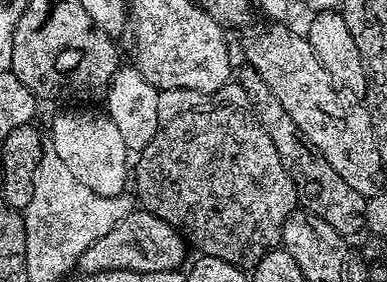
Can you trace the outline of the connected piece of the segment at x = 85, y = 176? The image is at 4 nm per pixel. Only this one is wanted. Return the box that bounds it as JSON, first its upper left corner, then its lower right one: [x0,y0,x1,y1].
[51,106,129,199]

